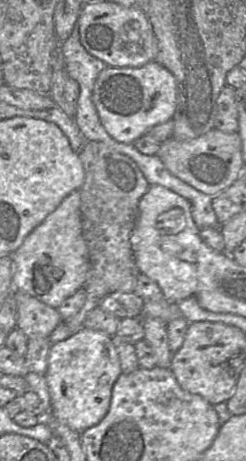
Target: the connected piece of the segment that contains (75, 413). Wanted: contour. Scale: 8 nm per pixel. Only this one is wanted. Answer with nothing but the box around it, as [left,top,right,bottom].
[45,327,121,433]

